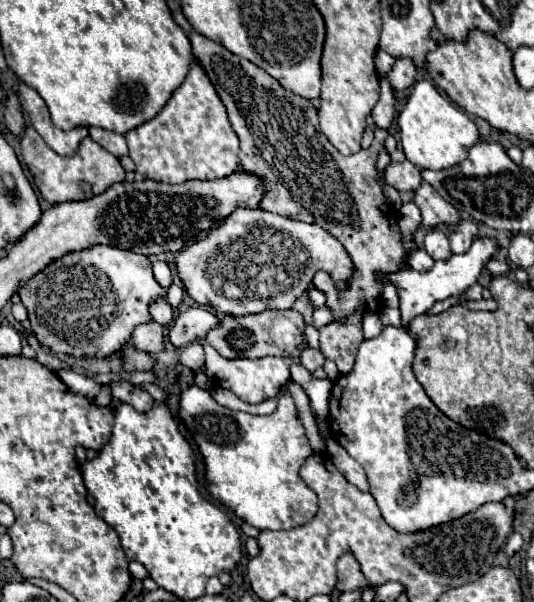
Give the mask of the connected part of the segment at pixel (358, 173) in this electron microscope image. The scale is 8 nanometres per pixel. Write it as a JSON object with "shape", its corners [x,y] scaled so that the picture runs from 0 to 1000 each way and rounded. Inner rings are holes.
{"shape":[[[356,55],[352,61],[363,101],[382,111],[390,131],[404,145],[449,231],[453,281],[487,291],[498,307],[502,321],[487,344],[528,360],[592,370],[625,390],[652,417],[663,437],[657,478],[633,485],[610,450],[599,450],[584,467],[592,480],[614,490],[610,507],[625,517],[625,533],[644,530],[659,517],[708,520],[715,510],[715,470],[700,463],[700,453],[745,450],[760,427],[749,404],[745,350],[723,337],[704,304],[704,264],[727,218],[700,211],[700,234],[689,248],[640,257],[607,224],[596,224],[596,184],[577,164],[536,151],[498,118],[434,91],[434,85],[375,55]]]}

